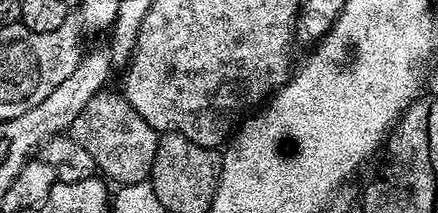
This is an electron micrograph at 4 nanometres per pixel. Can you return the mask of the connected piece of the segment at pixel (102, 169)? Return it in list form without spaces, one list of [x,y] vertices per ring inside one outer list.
[[[105,89],[94,97],[90,97],[90,102],[83,107],[82,113],[78,113],[78,117],[74,117],[74,125],[70,128],[70,138],[78,141],[78,145],[82,145],[82,149],[86,149],[86,153],[90,153],[90,157],[94,157],[97,172],[105,180],[116,185],[123,185],[143,183],[151,176],[154,153],[158,149],[160,135],[150,124],[142,121],[142,117],[138,117],[138,113],[134,113],[134,109],[124,99],[123,94],[116,92],[115,95],[112,89]]]

